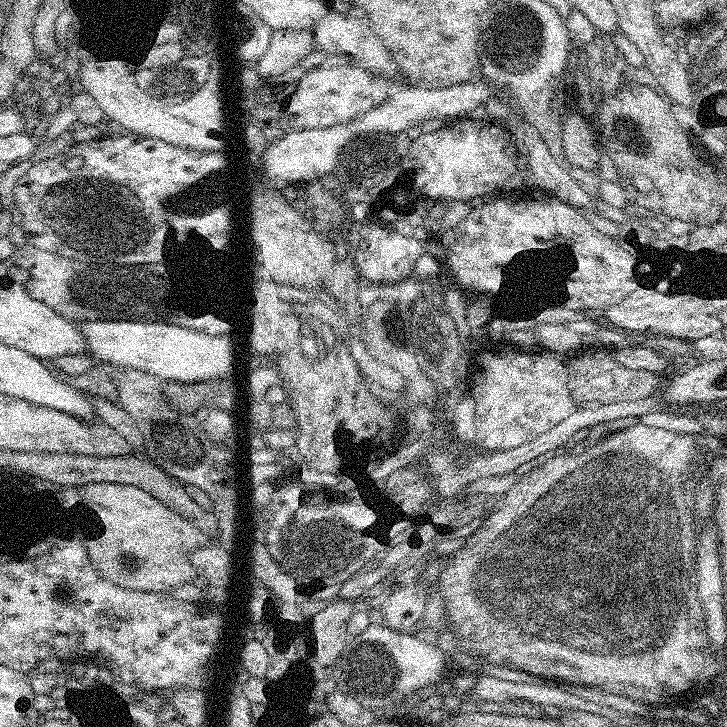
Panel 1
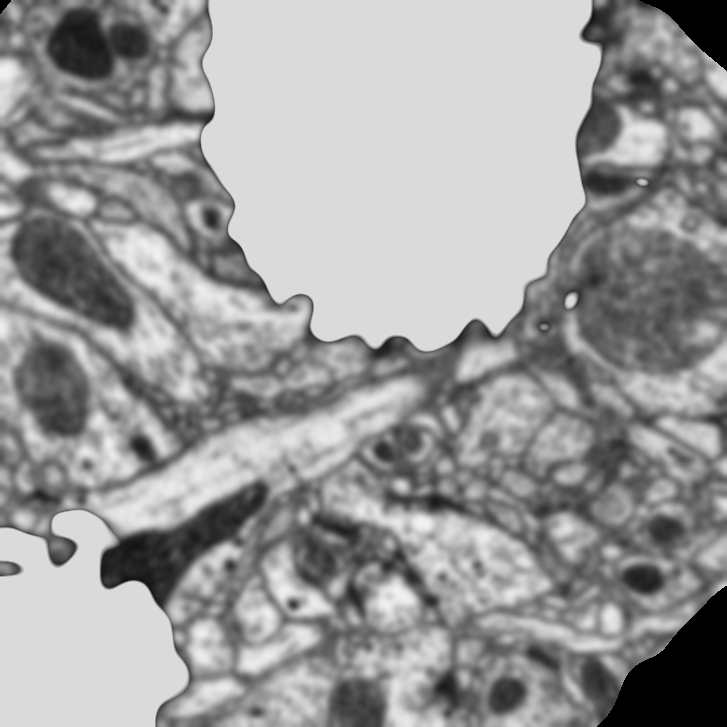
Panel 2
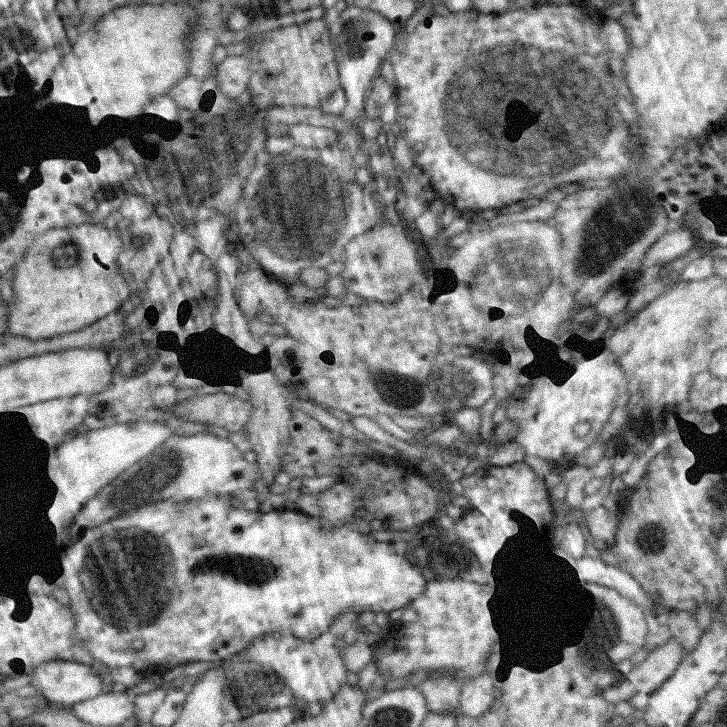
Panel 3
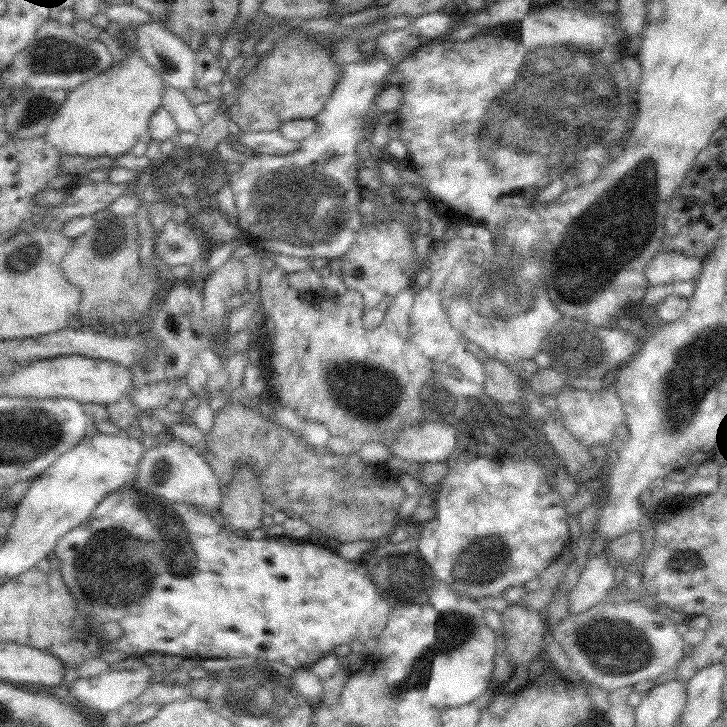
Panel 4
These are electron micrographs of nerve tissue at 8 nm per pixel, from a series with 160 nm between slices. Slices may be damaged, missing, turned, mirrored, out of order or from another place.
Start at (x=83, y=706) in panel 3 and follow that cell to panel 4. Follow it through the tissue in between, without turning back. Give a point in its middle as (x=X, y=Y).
(x=119, y=686)

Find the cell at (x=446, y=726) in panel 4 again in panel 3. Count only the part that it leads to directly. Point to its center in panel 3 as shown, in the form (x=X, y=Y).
(x=476, y=695)

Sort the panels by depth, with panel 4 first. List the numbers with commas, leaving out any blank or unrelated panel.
4, 3, 1, 2

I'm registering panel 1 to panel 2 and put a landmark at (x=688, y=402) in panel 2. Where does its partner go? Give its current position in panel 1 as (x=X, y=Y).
(x=677, y=434)

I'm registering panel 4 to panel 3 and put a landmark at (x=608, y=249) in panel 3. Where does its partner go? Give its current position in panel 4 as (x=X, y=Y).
(x=596, y=261)

